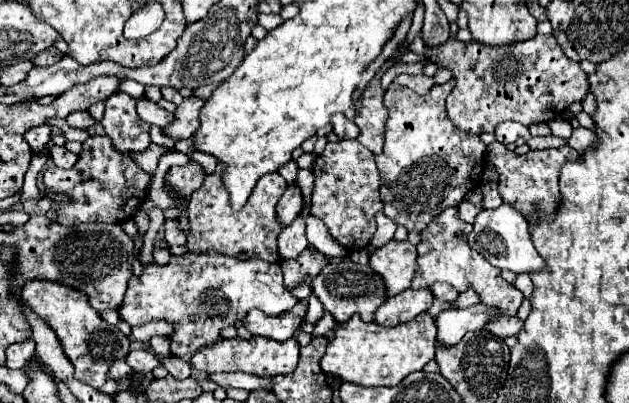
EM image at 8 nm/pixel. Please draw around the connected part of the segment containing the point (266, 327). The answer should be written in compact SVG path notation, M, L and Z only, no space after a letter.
M299 302L293 312L285 312L281 316L265 316L261 310L251 310L243 326L253 334L253 336L265 336L271 340L289 340L297 326L301 324L303 316L307 312L307 304Z

